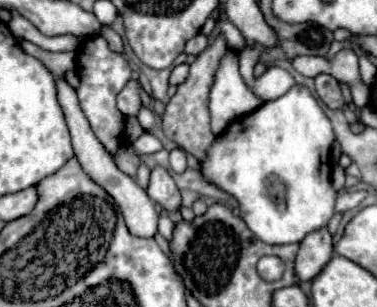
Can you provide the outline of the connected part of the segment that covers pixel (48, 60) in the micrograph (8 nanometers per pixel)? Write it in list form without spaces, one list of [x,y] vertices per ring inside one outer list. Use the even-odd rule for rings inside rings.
[[[23,41],[21,47],[23,47],[27,53],[39,57],[39,60],[56,77],[65,77],[65,73],[77,65],[77,53],[75,53],[75,51],[63,51],[62,53],[45,51],[39,49],[39,47],[35,47],[35,45],[31,45],[31,43],[27,43],[27,41]]]

